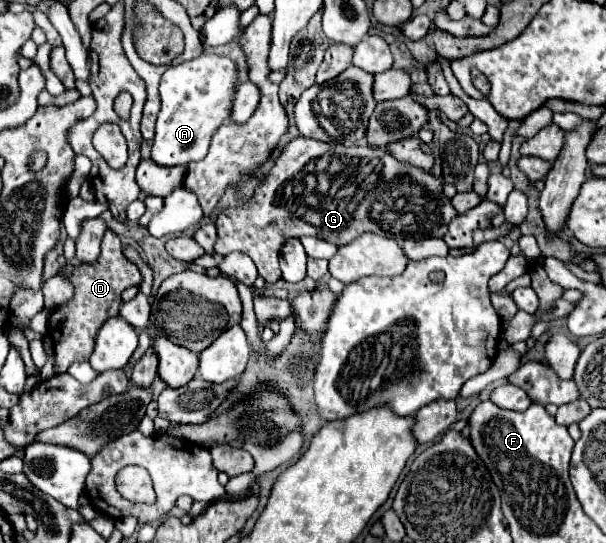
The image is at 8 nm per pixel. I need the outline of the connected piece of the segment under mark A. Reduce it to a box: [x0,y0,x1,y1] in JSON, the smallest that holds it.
[151,55,235,167]

